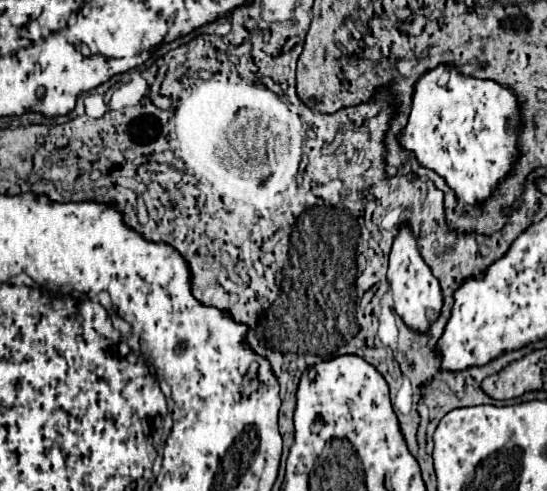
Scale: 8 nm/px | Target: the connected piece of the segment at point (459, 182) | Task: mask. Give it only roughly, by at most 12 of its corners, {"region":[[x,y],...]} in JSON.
{"region":[[439,63],[403,151],[457,203],[493,197],[521,153],[511,87]]}

